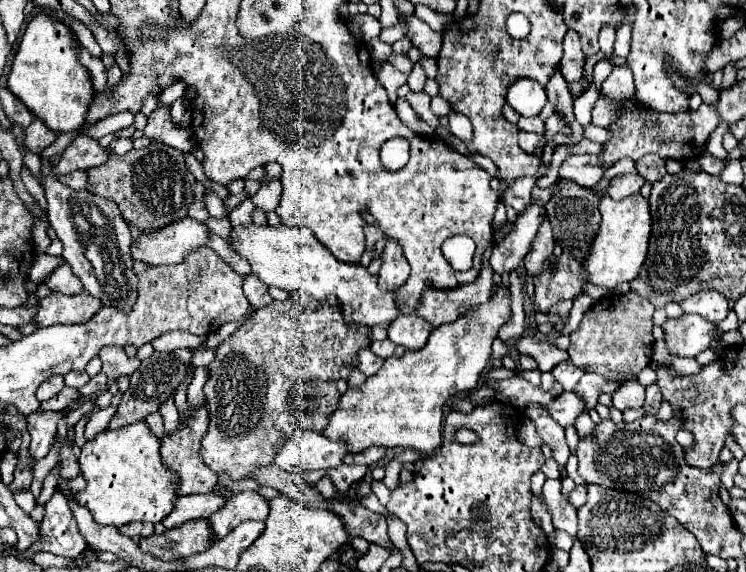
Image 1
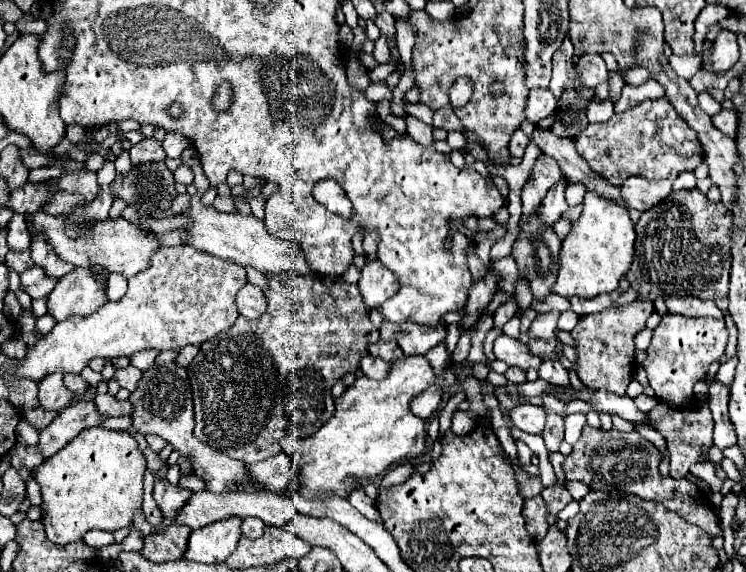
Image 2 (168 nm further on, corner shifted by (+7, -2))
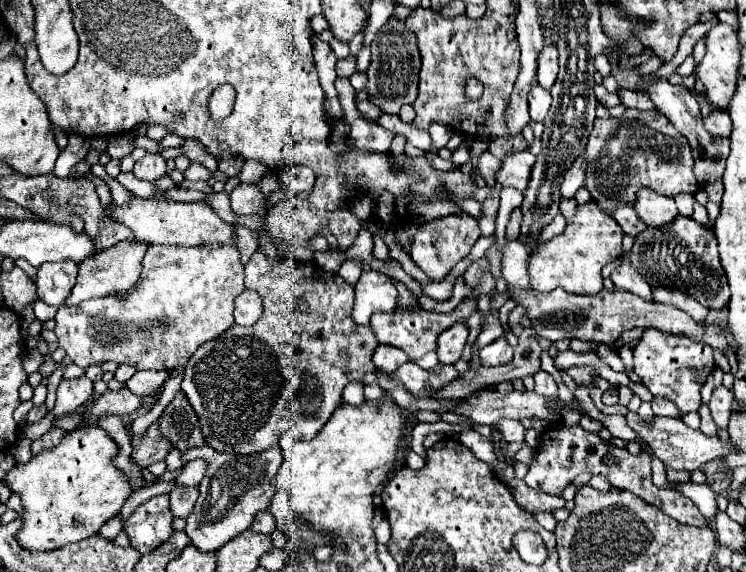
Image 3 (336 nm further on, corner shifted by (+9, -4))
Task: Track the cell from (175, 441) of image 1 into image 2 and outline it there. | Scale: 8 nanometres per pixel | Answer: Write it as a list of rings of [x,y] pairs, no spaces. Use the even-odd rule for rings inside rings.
[[[156,481],[154,485],[154,501],[158,505],[158,509],[162,511],[162,525],[156,527],[154,531],[164,531],[170,523],[176,521],[178,511],[186,505],[186,501],[190,499],[192,491],[182,489],[178,485],[170,485],[168,481]]]

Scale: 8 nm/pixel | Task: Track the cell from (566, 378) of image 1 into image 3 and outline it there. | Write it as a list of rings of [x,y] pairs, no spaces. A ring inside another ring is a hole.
[[[540,369],[540,371],[534,373],[534,381],[536,381],[534,389],[540,391],[542,395],[558,395],[558,383],[550,373]]]

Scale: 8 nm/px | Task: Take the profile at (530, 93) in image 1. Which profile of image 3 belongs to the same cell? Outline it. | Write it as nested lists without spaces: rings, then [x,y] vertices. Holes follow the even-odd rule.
[[[540,85],[532,87],[530,95],[528,95],[528,103],[530,103],[530,117],[532,121],[544,121],[548,109],[550,109],[550,93],[546,89],[542,89]]]

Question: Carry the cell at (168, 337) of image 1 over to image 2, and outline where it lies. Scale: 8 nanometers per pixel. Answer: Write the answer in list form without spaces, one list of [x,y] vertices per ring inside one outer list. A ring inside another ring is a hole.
[[[140,351],[140,353],[134,353],[134,355],[130,357],[130,365],[146,371],[146,369],[150,369],[150,367],[154,365],[156,355],[158,355],[158,351]]]

